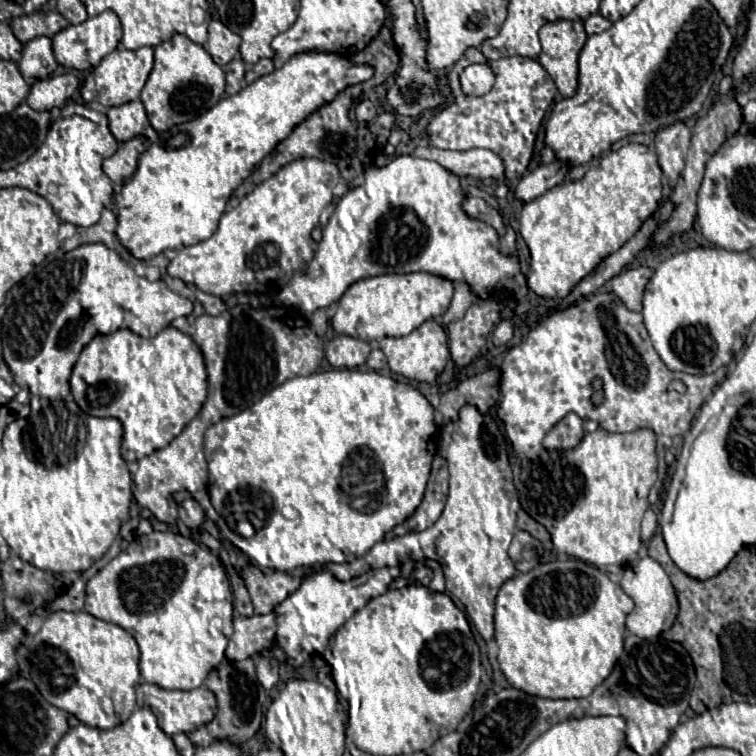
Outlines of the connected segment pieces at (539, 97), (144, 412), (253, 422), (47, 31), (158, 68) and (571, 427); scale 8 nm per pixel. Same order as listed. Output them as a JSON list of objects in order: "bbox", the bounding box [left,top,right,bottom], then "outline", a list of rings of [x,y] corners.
[{"bbox":[426,48,558,180],"outline":[[[470,48],[464,54],[464,58],[460,58],[458,64],[452,68],[450,88],[456,102],[442,108],[434,116],[434,120],[428,124],[426,130],[430,134],[430,144],[444,150],[488,148],[504,160],[506,178],[514,180],[524,174],[524,170],[532,160],[534,142],[540,132],[540,124],[558,92],[556,84],[548,76],[548,72],[532,58],[512,56],[512,58],[500,58],[500,60],[486,60],[486,64],[492,68],[496,76],[494,88],[484,96],[472,98],[472,96],[466,96],[460,86],[460,72],[466,68],[464,66],[466,60],[486,60],[486,56],[478,48]]]},{"bbox":[70,326,206,462],"outline":[[[174,326],[164,328],[154,338],[142,338],[128,328],[112,334],[98,334],[88,346],[84,346],[70,378],[72,396],[86,414],[100,418],[112,416],[122,422],[121,455],[126,462],[140,462],[140,458],[168,446],[196,416],[196,412],[200,412],[206,400],[206,386],[206,368],[200,348],[196,348],[190,336]]]},{"bbox":[204,370,438,572],"outline":[[[326,370],[326,372],[316,372],[310,376],[296,376],[296,378],[286,380],[272,392],[268,392],[252,408],[246,408],[244,412],[236,416],[224,418],[222,422],[206,430],[204,450],[206,450],[208,470],[210,470],[208,492],[210,492],[214,510],[222,518],[228,518],[228,512],[230,512],[232,518],[238,518],[238,522],[250,522],[254,526],[254,534],[250,538],[234,540],[234,544],[244,554],[248,554],[248,558],[254,564],[272,568],[278,572],[288,572],[300,566],[324,566],[328,562],[344,564],[344,562],[364,556],[376,542],[380,542],[386,536],[386,532],[390,532],[396,524],[402,524],[420,506],[426,490],[426,482],[430,476],[430,464],[436,454],[436,442],[438,442],[438,428],[434,422],[434,408],[410,384],[396,382],[390,376],[380,376],[372,370],[368,372]]]},{"bbox":[10,12,68,44],"outline":[[[34,12],[28,16],[14,18],[10,26],[12,26],[14,36],[22,44],[26,44],[28,40],[32,40],[36,36],[50,36],[52,38],[56,32],[66,28],[68,22],[58,12]]]},{"bbox":[140,34,224,132],"outline":[[[174,34],[172,40],[166,40],[154,48],[154,68],[146,86],[142,88],[140,100],[146,108],[152,128],[156,132],[164,132],[176,124],[194,120],[208,112],[222,98],[224,86],[224,72],[218,64],[214,64],[210,54],[186,36]]]},{"bbox":[544,414,584,450],"outline":[[[568,414],[546,434],[544,448],[546,450],[570,450],[570,448],[576,448],[582,438],[584,438],[582,418],[576,414]]]}]

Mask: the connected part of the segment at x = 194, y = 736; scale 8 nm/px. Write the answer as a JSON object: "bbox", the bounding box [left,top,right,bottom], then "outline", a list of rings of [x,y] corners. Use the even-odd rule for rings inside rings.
{"bbox":[188,726,214,746],"outline":[[[206,726],[198,728],[196,732],[192,732],[192,734],[188,734],[188,736],[190,736],[190,740],[194,742],[194,746],[208,746],[208,744],[214,740],[214,736],[206,730]]]}

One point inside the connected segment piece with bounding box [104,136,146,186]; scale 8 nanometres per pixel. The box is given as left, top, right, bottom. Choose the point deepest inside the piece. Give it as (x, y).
(123, 164)

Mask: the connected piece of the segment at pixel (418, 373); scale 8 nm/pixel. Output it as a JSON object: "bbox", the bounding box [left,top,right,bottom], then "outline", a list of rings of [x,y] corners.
{"bbox":[380,320,450,384],"outline":[[[434,320],[424,322],[420,328],[416,328],[412,334],[402,336],[402,338],[382,338],[380,340],[380,348],[388,358],[388,366],[394,374],[400,374],[408,380],[416,380],[416,382],[428,382],[432,384],[444,370],[448,358],[450,358],[450,350],[448,350],[448,338],[442,330],[442,326]]]}

